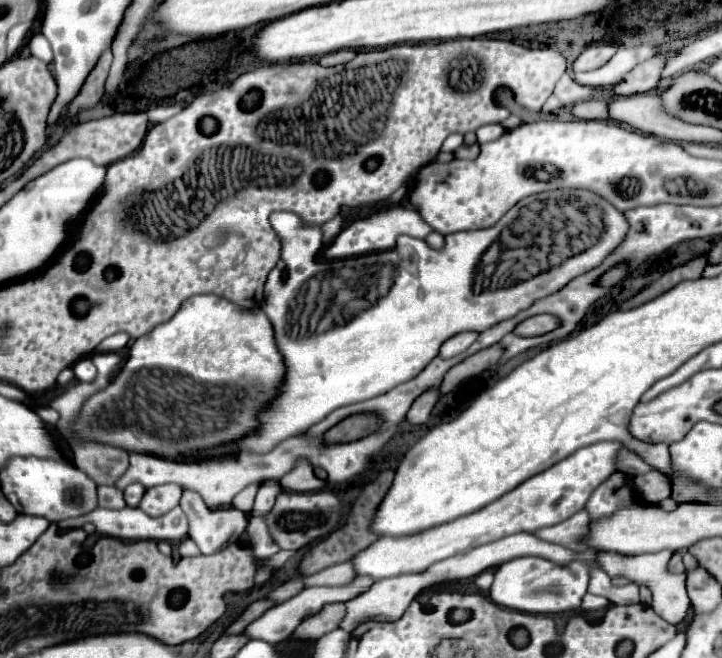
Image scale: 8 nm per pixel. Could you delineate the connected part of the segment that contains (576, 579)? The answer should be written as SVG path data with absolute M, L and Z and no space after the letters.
M517 557L495 571L495 581L491 585L493 601L501 607L509 607L523 613L561 613L561 611L575 611L581 605L583 595L587 593L589 585L589 571L587 563L569 563L557 565L553 561L541 557Z

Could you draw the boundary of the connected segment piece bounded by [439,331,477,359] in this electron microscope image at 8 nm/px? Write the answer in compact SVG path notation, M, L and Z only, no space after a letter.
M469 331L451 337L451 339L445 341L443 347L441 347L441 353L439 353L441 359L451 359L451 357L463 353L475 339L477 339L477 333L469 333Z

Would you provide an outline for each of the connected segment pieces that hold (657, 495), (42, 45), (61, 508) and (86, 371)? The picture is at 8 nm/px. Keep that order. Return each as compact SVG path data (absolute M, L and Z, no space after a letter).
M655 469L649 471L647 475L635 475L631 481L635 493L649 503L659 503L671 495L671 481Z
M37 33L37 35L31 37L31 41L29 41L29 49L31 49L31 55L39 57L41 61L45 61L45 63L51 63L51 61L53 61L51 45L49 45L49 41L47 41L41 33Z
M11 459L1 471L1 491L17 513L43 517L49 523L59 523L69 517L87 515L97 509L97 483L71 461L59 459Z
M85 357L85 359L79 359L79 361L73 365L73 373L75 373L75 377L77 377L79 381L93 381L97 371L95 371L95 365L91 363L91 359Z

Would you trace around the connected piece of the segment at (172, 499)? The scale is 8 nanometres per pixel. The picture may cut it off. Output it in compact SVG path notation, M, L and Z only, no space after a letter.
M169 483L169 485L157 485L145 491L141 499L141 509L151 517L161 517L169 513L173 507L179 505L181 499L181 487Z

